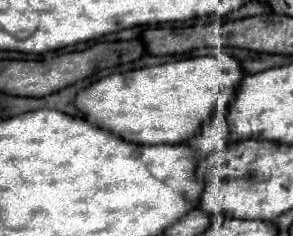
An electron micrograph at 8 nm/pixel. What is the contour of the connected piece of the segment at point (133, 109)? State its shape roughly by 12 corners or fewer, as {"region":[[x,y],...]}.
{"region":[[198,56],[110,74],[76,96],[136,144],[192,140],[246,72]]}

